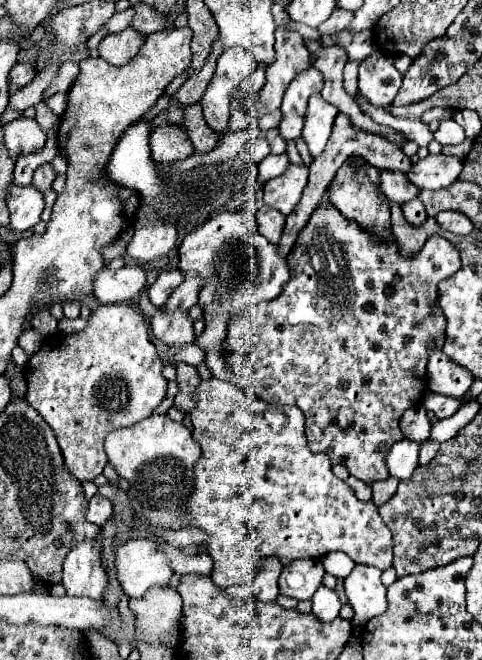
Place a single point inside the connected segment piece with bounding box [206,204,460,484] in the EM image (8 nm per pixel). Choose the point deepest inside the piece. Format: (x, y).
(347, 341)

